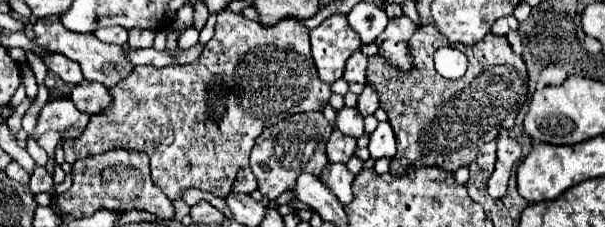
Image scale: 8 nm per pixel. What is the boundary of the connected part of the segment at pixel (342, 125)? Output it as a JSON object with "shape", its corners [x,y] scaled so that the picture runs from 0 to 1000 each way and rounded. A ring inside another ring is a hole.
{"shape":[[[569,467],[555,493],[555,564],[572,599],[595,608],[602,581],[602,511],[588,476]]]}

